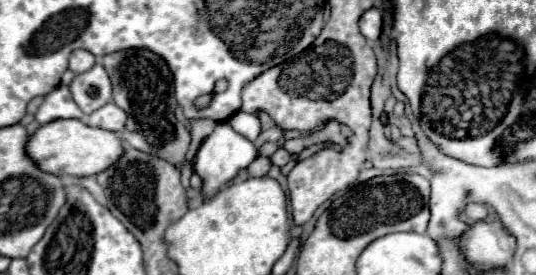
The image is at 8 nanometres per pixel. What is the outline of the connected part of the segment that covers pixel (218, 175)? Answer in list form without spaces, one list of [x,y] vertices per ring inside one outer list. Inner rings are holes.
[[[219,121],[213,129],[213,133],[209,137],[203,139],[195,159],[193,159],[193,169],[195,173],[201,175],[203,179],[203,193],[205,193],[205,199],[209,199],[211,195],[215,195],[225,183],[229,183],[233,177],[237,177],[237,173],[245,167],[249,167],[249,163],[257,157],[257,149],[255,145],[245,139],[243,135],[235,133],[233,127],[227,123],[227,121]]]

